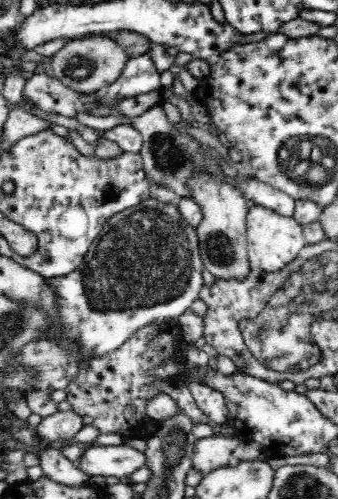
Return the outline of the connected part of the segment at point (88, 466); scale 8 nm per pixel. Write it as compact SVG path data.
M126 442L108 446L92 444L86 446L84 456L76 463L89 475L115 475L127 481L135 471L147 467L147 456L145 451L139 451Z

